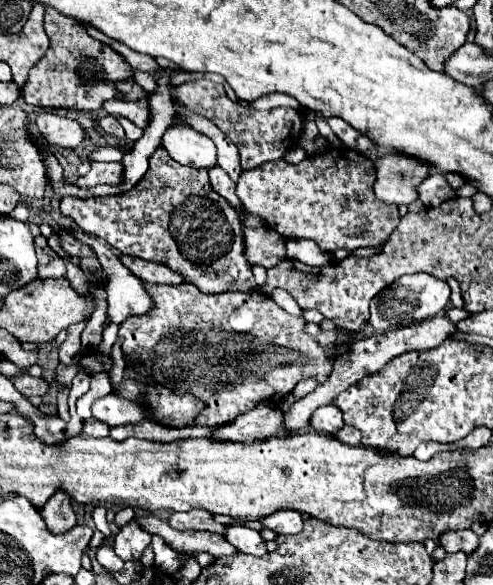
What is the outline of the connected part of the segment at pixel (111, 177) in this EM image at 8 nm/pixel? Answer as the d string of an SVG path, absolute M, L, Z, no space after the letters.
M91 162L91 170L85 176L79 176L79 188L93 188L99 184L119 186L123 184L123 164L121 162Z

